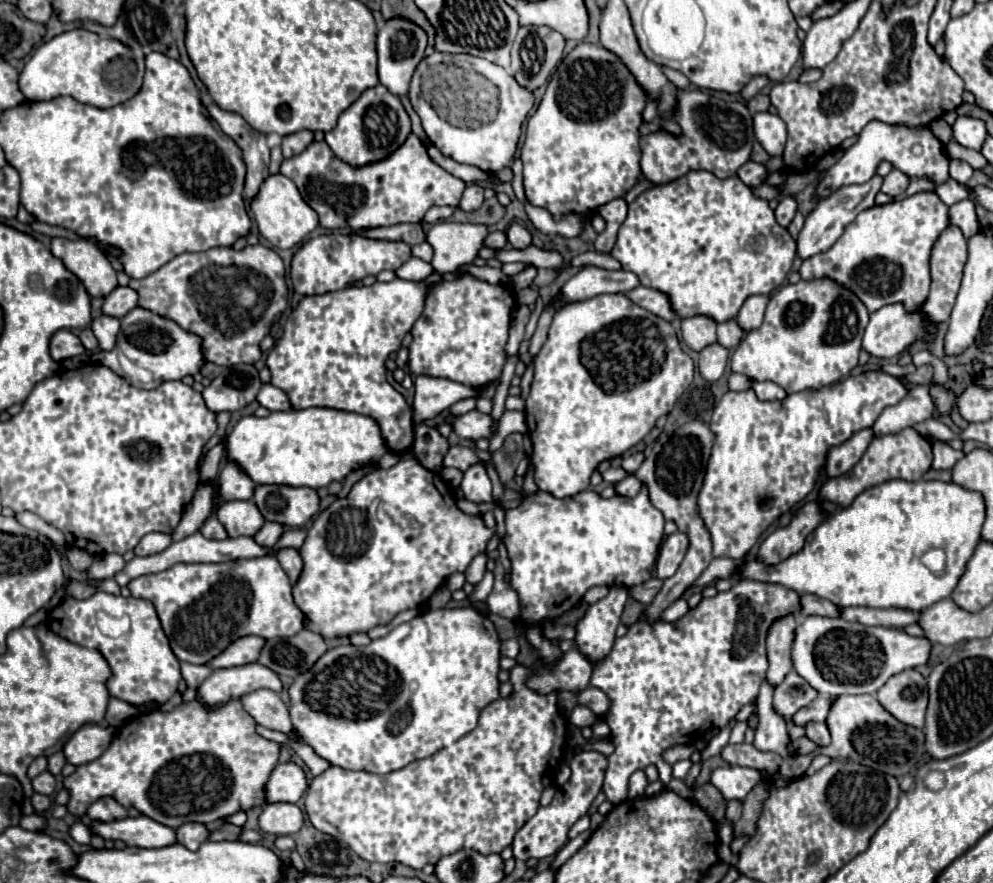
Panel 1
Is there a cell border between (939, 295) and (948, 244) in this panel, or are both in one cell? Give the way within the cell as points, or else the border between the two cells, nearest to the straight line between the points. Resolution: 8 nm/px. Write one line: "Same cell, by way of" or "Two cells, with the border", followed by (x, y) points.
Same cell, by way of (943, 281)

